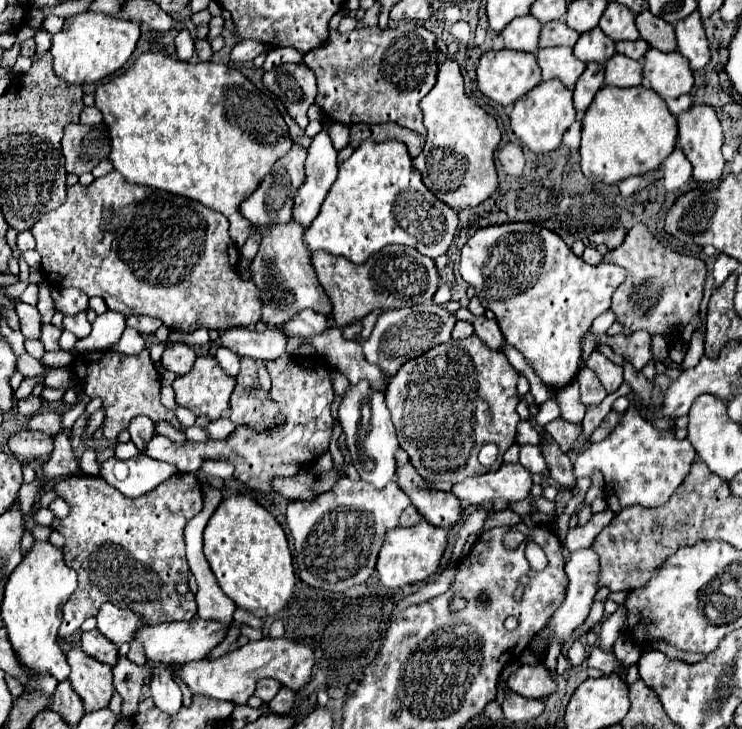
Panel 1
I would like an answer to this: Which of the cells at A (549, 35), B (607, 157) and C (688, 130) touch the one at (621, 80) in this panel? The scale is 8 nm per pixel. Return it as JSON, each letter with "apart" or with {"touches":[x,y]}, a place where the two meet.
{"A":"apart","B":{"touches":[621,87]},"C":"apart"}

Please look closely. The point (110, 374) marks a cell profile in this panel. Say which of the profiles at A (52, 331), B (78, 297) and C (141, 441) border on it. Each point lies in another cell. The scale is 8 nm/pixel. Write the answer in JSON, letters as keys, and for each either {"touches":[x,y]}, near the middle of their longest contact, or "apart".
{"A":"apart","B":"apart","C":{"touches":[141,415]}}

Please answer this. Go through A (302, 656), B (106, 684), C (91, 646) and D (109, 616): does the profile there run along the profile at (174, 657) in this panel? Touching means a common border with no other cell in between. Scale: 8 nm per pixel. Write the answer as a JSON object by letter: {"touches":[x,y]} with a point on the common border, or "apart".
{"A":{"touches":[193,660]},"B":"apart","C":"apart","D":{"touches":[135,631]}}

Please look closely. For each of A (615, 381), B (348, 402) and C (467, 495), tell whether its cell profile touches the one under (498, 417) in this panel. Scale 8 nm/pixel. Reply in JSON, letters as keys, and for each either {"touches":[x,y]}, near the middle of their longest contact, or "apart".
{"A":"apart","B":{"touches":[391,421]},"C":{"touches":[479,474]}}

